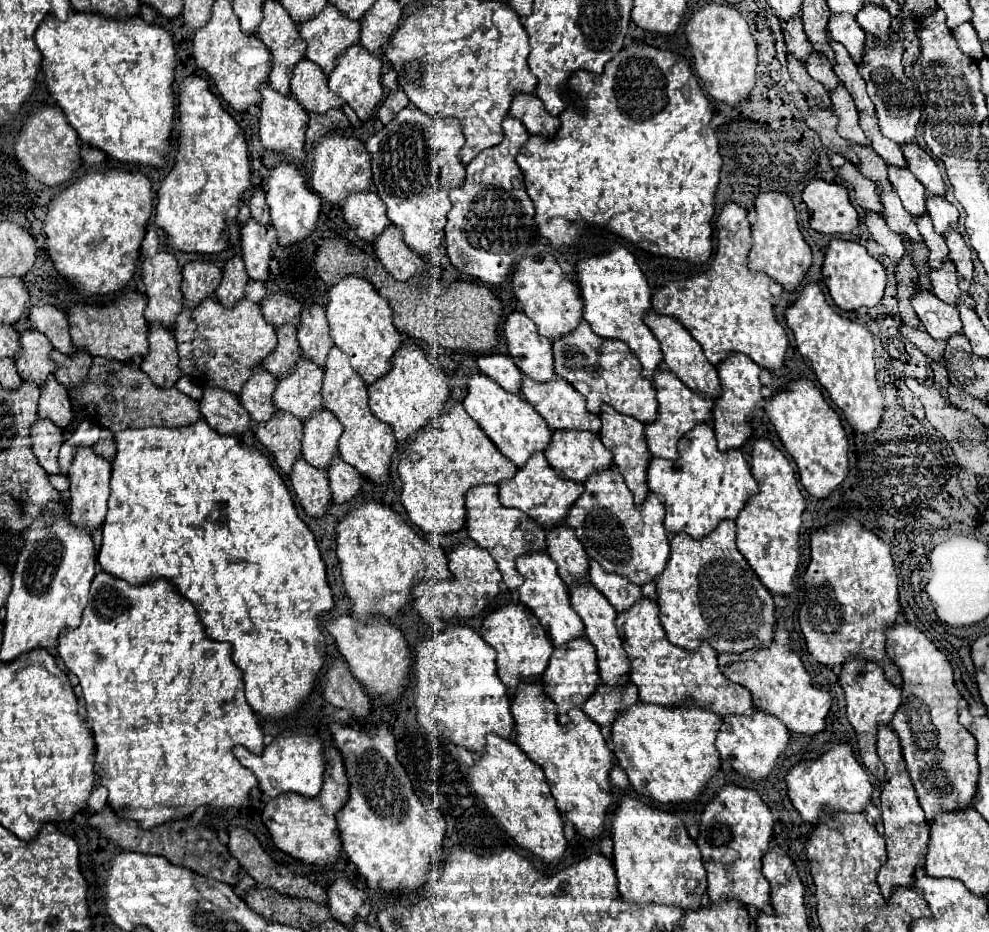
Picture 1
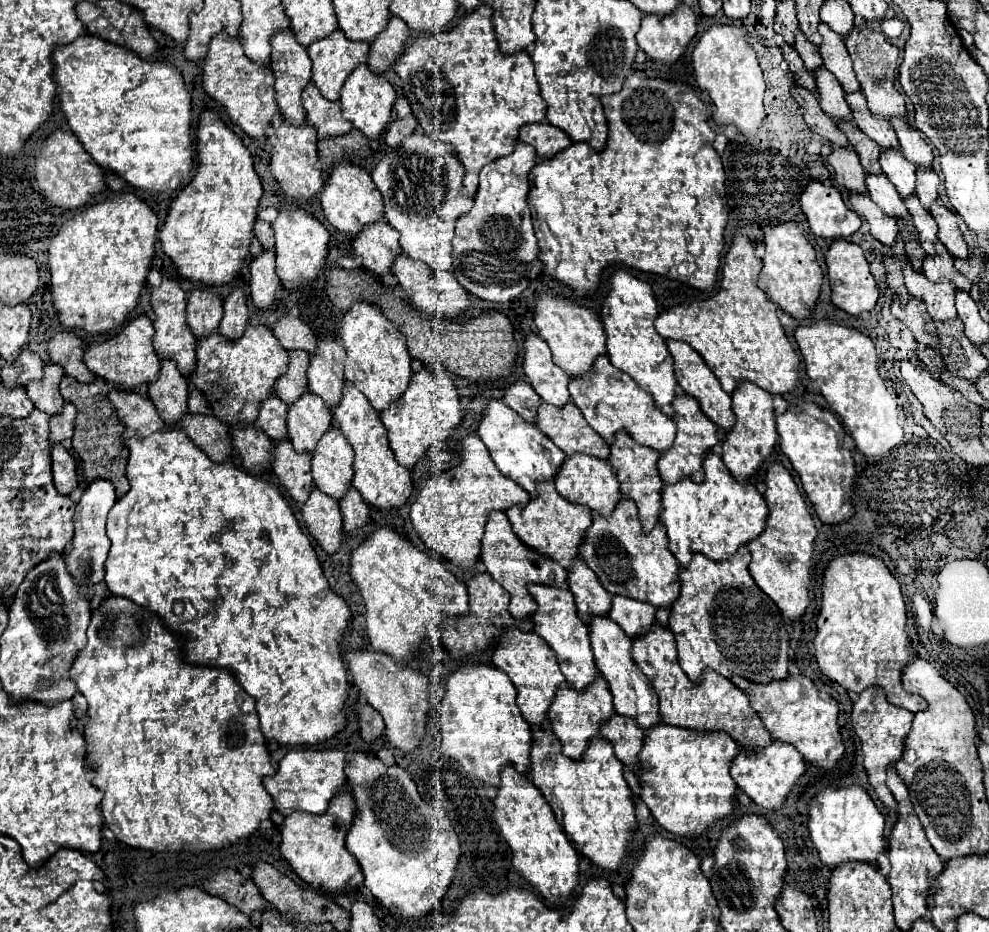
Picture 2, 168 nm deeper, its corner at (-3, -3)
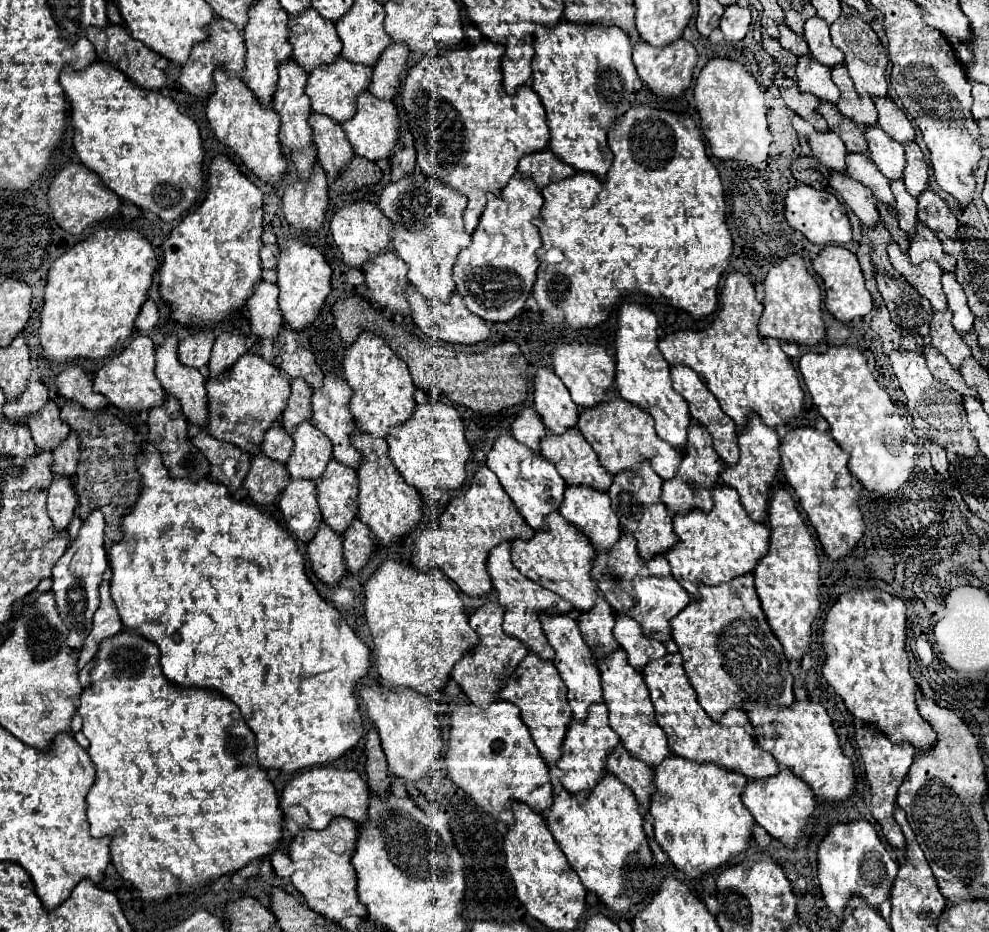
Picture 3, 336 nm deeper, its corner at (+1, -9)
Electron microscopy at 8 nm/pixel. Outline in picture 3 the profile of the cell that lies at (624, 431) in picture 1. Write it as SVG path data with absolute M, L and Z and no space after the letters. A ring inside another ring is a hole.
M644 465L642 473L638 473L638 479L642 479L642 485L634 485L632 479L636 477L626 477L626 473L622 473L622 477L614 477L614 483L608 495L612 499L612 509L620 519L620 527L636 539L640 557L644 561L650 561L656 555L668 553L668 549L672 549L678 543L678 537L672 531L672 517L668 515L666 505L660 503L664 481L648 465Z

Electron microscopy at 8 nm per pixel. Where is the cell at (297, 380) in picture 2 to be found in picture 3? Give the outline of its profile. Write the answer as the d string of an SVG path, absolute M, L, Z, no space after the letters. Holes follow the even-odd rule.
M292 379L292 393L290 393L288 405L286 405L284 415L282 415L282 427L284 427L286 433L294 435L296 427L302 421L310 421L312 419L310 397L312 397L312 389L306 385L306 381Z

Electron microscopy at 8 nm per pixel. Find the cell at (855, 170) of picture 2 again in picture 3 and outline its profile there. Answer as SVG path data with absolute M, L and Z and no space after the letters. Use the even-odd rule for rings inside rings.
M818 131L816 135L808 137L808 143L812 147L814 157L826 165L830 171L838 171L844 173L846 169L846 147L842 143L842 139L832 133L832 131Z

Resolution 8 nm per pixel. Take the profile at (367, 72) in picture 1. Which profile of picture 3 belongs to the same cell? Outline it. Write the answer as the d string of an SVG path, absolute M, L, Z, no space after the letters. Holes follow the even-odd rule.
M362 93L356 101L356 115L354 119L342 123L342 129L352 145L354 155L366 157L368 161L378 161L378 159L388 159L392 157L392 149L400 139L400 117L392 101L378 101L372 93Z

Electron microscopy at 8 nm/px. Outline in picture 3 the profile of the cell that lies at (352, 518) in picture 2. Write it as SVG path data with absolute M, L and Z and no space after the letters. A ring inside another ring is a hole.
M354 519L344 535L344 557L346 557L346 569L348 573L360 571L372 557L374 541L370 539L370 529Z

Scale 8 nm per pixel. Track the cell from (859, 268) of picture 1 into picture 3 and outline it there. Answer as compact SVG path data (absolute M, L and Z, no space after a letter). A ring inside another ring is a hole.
M828 245L820 251L820 255L812 261L812 269L822 277L824 289L826 289L826 309L838 319L838 321L852 321L854 317L864 317L872 311L872 297L864 287L864 275L860 271L858 259L852 251L840 245Z

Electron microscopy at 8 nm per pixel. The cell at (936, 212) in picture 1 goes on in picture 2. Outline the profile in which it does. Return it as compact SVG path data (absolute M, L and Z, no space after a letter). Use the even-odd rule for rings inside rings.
M918 169L918 199L924 209L930 209L932 203L938 201L938 185L940 179L934 173L934 169Z

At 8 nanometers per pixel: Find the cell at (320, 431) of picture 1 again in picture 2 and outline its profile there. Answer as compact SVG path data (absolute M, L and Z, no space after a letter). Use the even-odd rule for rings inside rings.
M330 427L312 451L312 477L318 489L342 499L352 483L354 451L340 429Z

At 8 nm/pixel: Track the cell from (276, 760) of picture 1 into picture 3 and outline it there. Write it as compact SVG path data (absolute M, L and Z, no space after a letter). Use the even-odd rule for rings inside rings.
M312 767L296 775L282 793L280 809L288 811L292 805L306 807L310 815L310 829L326 829L334 817L346 817L362 825L368 819L368 801L370 789L366 781L356 771L342 771L332 767Z

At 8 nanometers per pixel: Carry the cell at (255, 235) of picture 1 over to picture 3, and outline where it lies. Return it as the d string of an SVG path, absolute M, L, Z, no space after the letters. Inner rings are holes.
M260 281L260 285L256 285L254 295L248 299L246 309L250 313L250 331L260 339L276 341L284 325L278 307L278 287Z

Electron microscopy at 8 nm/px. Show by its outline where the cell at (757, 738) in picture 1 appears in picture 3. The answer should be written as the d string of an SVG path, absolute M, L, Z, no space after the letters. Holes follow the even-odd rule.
M786 767L780 769L778 777L770 777L766 781L748 781L742 801L748 807L748 811L754 815L756 823L760 827L764 827L768 835L782 841L790 849L794 849L798 839L804 835L806 825L816 807L812 789L806 783L802 783L800 779L794 779L790 769L786 769Z

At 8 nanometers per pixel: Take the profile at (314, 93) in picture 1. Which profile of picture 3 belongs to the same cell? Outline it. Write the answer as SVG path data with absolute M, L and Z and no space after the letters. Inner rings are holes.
M312 113L310 127L314 131L314 145L318 151L318 163L322 165L328 181L332 183L354 159L350 143L342 131L342 127L326 115Z

